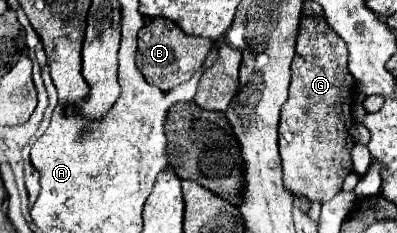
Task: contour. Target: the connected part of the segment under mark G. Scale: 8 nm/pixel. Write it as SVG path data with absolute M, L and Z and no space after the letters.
M303 18L297 36L297 54L291 64L291 86L289 98L281 108L281 124L279 124L279 152L283 160L285 174L285 190L293 196L303 196L309 202L327 202L335 194L341 192L345 176L353 170L351 164L351 148L353 140L347 130L353 124L351 108L355 98L355 78L347 70L347 46L343 40L327 26L327 22L319 22L315 18Z

